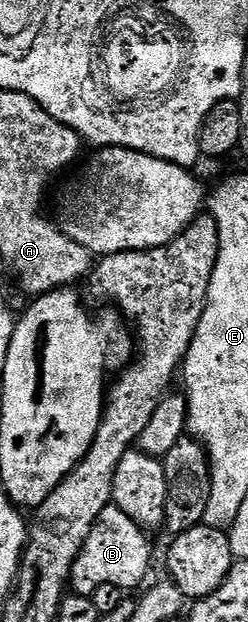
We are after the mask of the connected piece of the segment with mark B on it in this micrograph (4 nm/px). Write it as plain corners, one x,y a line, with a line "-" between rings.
109,506
98,514
98,522
94,522
94,530
90,530
90,538
86,538
86,546
82,546
82,554
72,567
70,588
77,596
93,596
98,586
118,586
123,590
136,588
148,576
148,567
152,564
152,544
148,541
149,533
139,528
122,510

